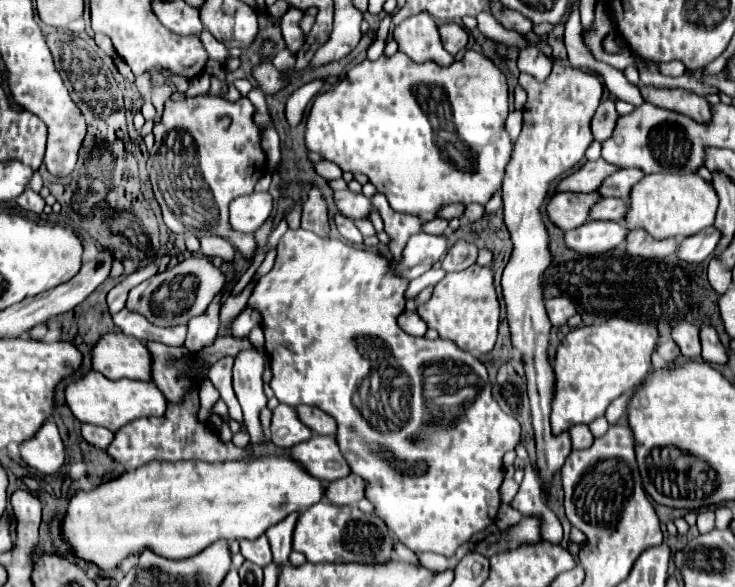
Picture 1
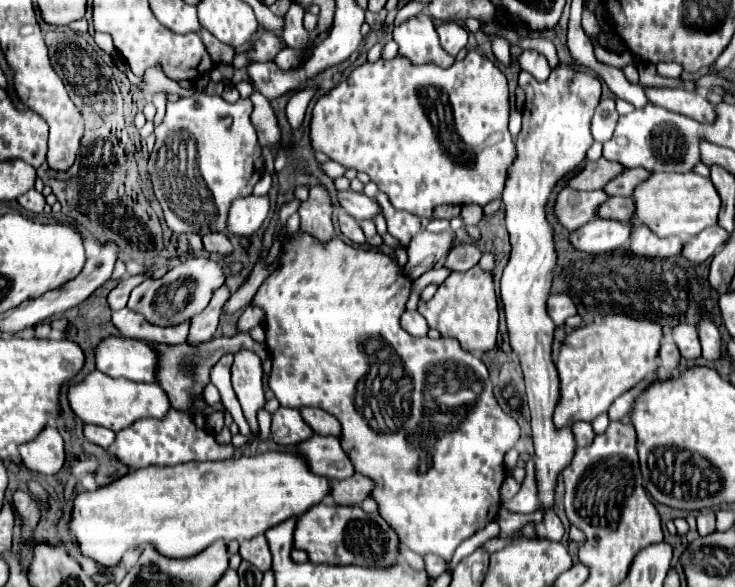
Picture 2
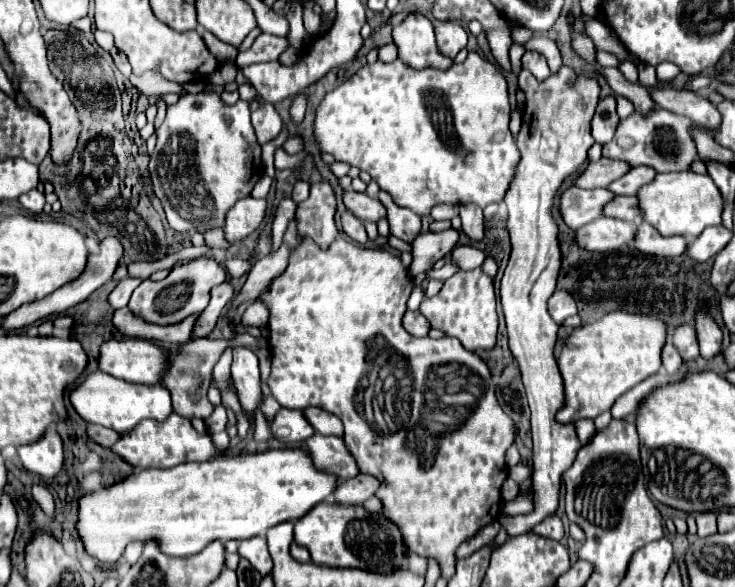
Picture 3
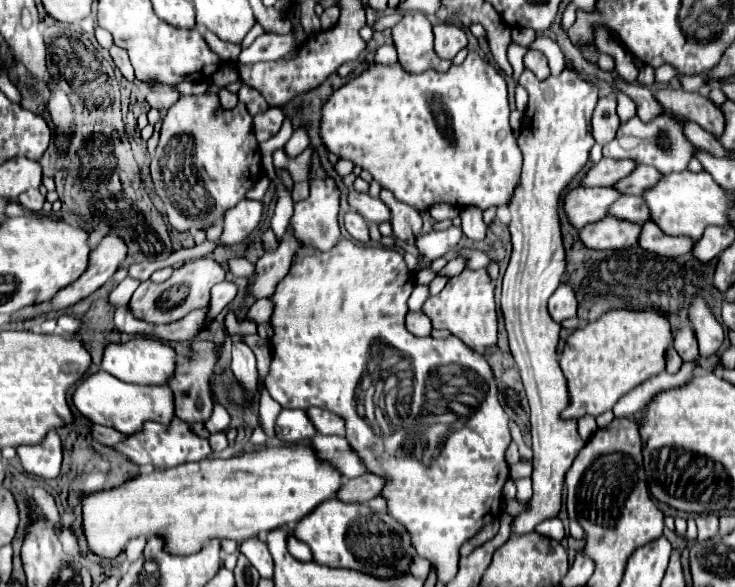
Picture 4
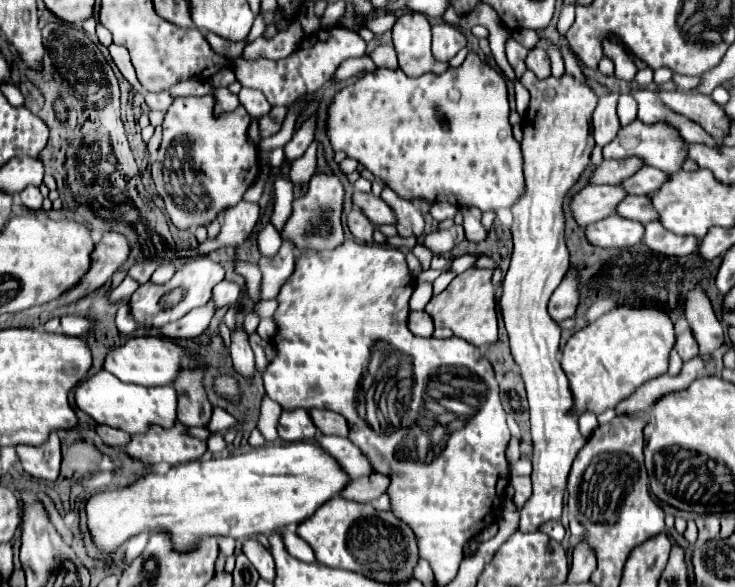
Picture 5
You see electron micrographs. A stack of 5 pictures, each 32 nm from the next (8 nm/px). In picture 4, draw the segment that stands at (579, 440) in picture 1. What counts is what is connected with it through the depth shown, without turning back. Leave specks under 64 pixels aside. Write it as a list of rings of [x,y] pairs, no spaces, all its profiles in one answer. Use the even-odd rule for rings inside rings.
[[[590,416],[580,418],[580,420],[578,420],[578,432],[580,432],[580,438],[582,438],[584,442],[588,442],[590,436],[596,432],[596,422],[594,422],[594,418],[590,418]]]

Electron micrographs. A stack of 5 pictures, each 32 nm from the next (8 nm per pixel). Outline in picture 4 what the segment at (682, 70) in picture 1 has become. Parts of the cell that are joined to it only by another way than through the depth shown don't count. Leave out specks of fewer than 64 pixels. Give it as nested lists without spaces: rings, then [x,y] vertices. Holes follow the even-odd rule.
[[[662,64],[660,68],[656,68],[656,82],[662,82],[662,84],[668,84],[674,76],[678,74],[678,70],[670,64]]]

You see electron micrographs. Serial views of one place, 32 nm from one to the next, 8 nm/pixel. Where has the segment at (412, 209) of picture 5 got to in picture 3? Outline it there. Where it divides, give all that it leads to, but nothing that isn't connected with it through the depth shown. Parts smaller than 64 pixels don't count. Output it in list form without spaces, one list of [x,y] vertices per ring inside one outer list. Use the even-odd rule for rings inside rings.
[[[380,192],[378,200],[386,208],[390,234],[400,238],[400,240],[404,240],[404,242],[412,242],[414,236],[420,232],[420,226],[422,226],[420,216],[416,216],[414,212],[404,210],[404,208],[396,208],[396,204],[392,204],[392,198],[386,192]]]

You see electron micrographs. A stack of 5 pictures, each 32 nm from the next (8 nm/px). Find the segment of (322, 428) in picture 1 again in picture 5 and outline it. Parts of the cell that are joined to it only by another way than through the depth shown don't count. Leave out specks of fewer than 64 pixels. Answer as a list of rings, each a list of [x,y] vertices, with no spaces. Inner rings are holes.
[[[312,408],[310,416],[316,424],[316,428],[322,434],[336,434],[336,436],[346,436],[348,434],[348,424],[344,420],[344,416],[332,412],[332,410],[320,410],[320,408]]]

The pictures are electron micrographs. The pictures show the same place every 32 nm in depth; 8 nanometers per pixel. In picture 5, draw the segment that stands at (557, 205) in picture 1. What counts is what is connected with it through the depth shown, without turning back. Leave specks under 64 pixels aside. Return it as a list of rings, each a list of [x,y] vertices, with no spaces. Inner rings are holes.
[[[586,186],[570,202],[572,216],[580,228],[612,214],[612,208],[626,196],[620,186]]]

